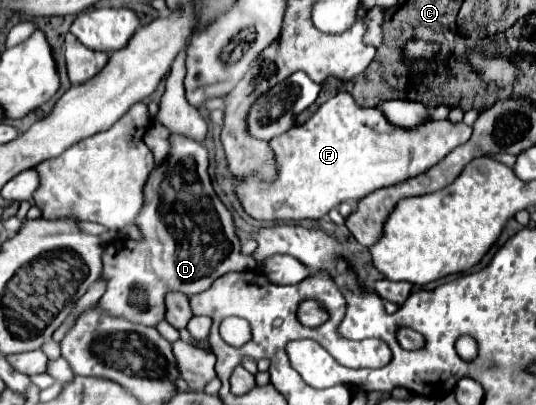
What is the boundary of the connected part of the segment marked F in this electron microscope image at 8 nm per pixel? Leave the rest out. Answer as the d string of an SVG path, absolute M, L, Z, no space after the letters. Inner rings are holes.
M343 91L323 103L309 121L305 121L303 125L295 125L287 133L269 141L277 161L275 181L261 185L255 179L237 179L237 195L241 197L245 211L257 221L321 219L345 201L359 201L377 189L403 183L429 171L455 147L463 145L469 137L471 127L467 127L465 123L451 123L449 119L429 119L427 123L415 127L393 125L379 107L363 109L349 93Z

